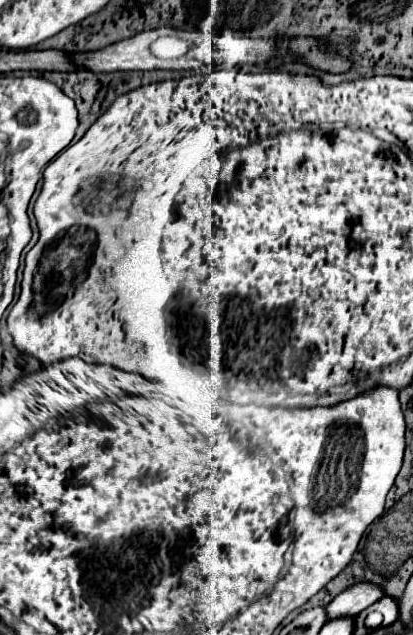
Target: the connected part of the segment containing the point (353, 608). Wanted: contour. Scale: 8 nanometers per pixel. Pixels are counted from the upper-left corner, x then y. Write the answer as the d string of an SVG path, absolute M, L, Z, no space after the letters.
M369 581L355 583L355 585L347 587L345 591L341 591L327 605L329 619L337 619L337 617L345 617L345 615L359 615L363 609L367 609L369 605L379 601L383 597L383 593L385 591L377 583L369 583Z

